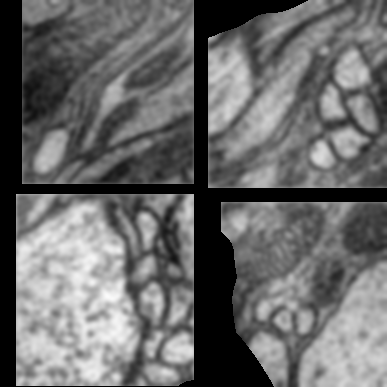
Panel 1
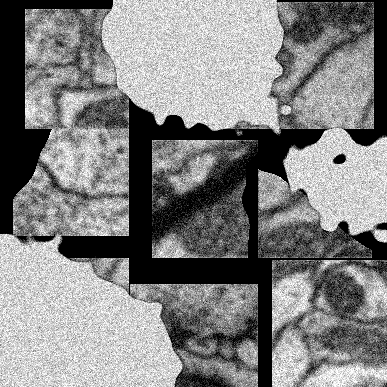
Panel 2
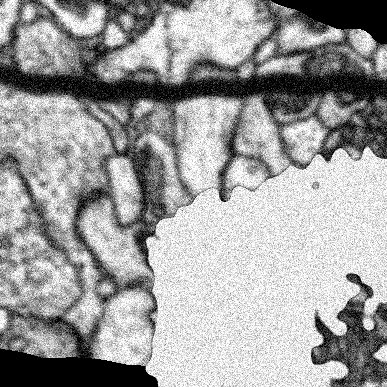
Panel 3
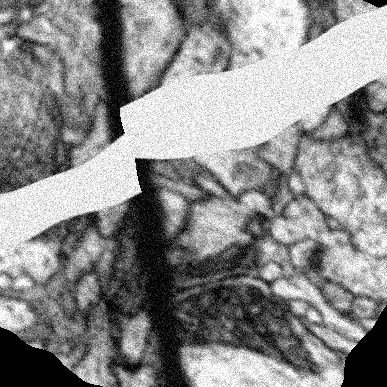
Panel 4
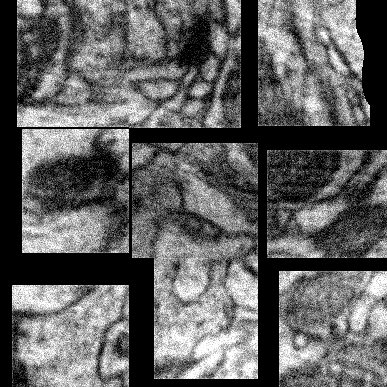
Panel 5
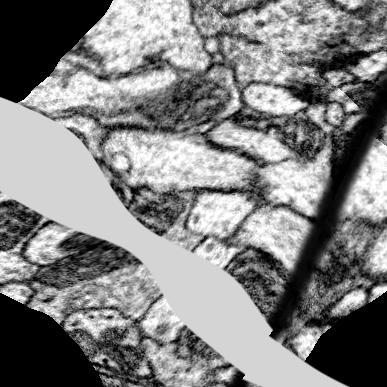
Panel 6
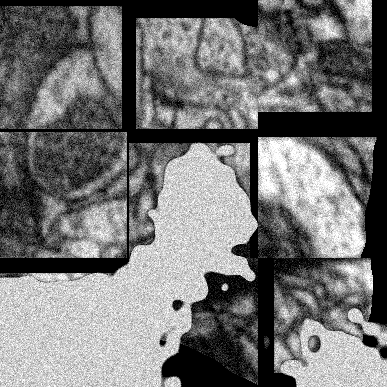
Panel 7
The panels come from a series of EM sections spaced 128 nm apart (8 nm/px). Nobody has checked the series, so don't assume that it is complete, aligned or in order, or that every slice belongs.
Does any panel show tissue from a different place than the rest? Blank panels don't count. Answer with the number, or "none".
1

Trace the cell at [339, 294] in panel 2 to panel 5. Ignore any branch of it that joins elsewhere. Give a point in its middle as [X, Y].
[122, 349]

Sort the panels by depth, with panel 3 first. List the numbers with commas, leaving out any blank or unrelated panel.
3, 2, 6, 4, 5, 7

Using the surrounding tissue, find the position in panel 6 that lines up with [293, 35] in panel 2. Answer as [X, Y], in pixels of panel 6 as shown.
[259, 119]

